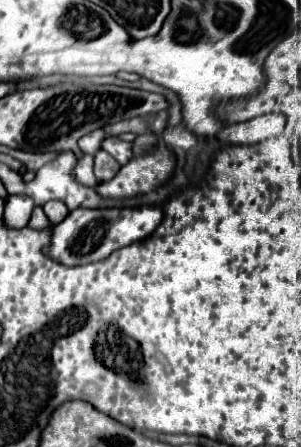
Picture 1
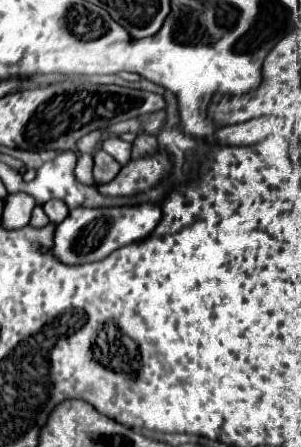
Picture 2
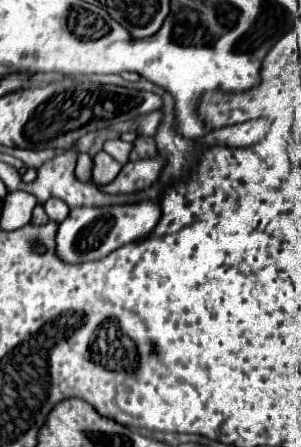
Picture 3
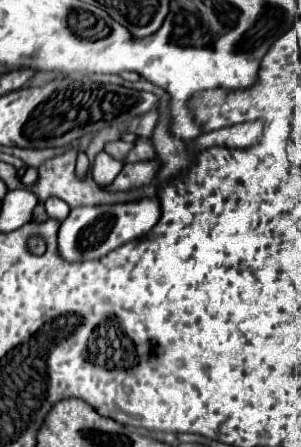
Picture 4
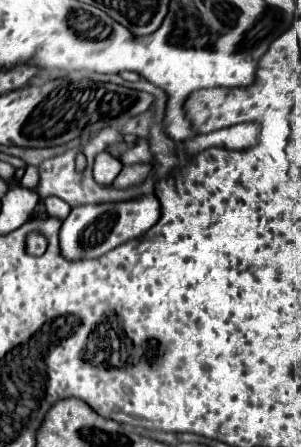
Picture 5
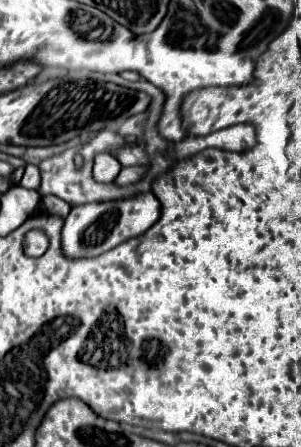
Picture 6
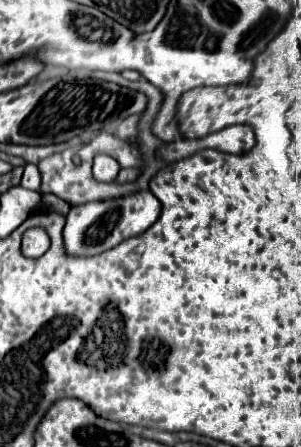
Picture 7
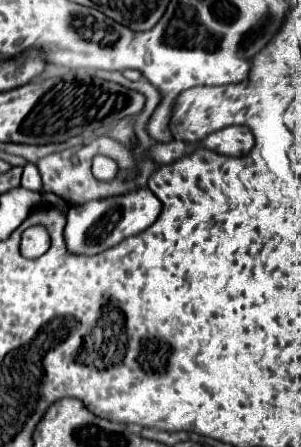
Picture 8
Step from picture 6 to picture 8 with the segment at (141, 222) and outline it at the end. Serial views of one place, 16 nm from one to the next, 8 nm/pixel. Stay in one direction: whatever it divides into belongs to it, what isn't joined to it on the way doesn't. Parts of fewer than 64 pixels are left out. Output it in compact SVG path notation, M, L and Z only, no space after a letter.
M136 190L126 196L114 196L108 200L92 200L82 206L70 206L68 222L64 228L66 248L68 252L78 256L100 254L120 244L124 238L136 236L146 228L150 228L152 222L156 222L160 210L162 210L162 204L150 190Z

